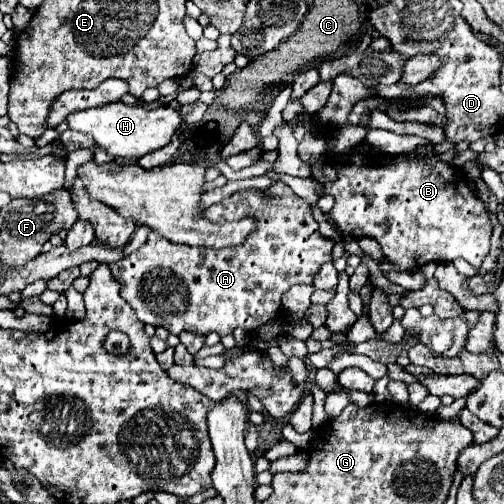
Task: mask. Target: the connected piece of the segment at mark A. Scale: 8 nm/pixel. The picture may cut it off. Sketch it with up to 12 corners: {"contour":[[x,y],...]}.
{"contour":[[281,180],[204,210],[223,250],[151,232],[109,264],[141,322],[255,332],[333,260]]}

